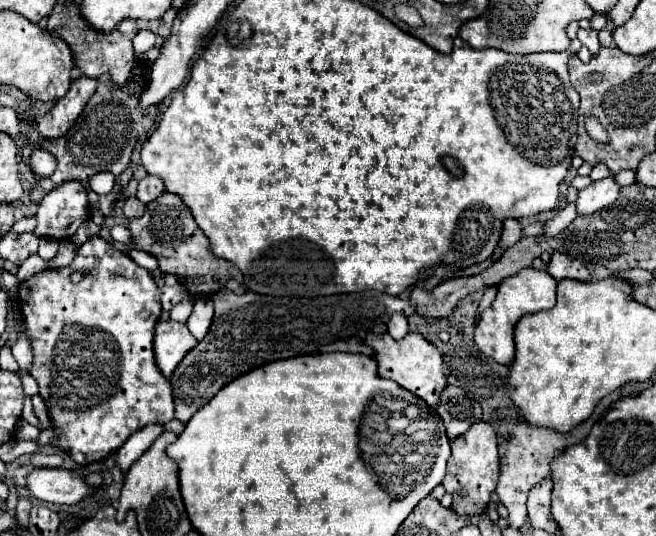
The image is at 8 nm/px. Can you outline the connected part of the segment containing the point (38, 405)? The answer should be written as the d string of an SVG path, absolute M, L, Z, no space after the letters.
M39 396L33 398L33 408L35 408L37 418L39 418L41 422L47 422L47 428L51 428L53 422L51 422L51 418L49 418L49 414L47 414L47 406L45 406L45 402L43 402Z

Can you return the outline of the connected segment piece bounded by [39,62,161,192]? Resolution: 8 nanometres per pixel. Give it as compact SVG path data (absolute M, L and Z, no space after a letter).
M137 62L133 66L129 82L123 86L111 86L111 78L103 74L103 78L99 78L99 86L91 102L87 102L81 116L69 128L71 136L45 138L39 142L39 146L47 148L57 158L55 174L47 180L39 180L39 184L47 192L59 186L61 182L67 182L73 178L87 184L89 178L95 176L97 172L113 172L115 178L119 178L119 174L131 162L131 154L137 142L145 140L161 120L161 106L151 106L147 114L139 114L139 94L143 94L143 86L147 86L147 70L149 68L145 64Z

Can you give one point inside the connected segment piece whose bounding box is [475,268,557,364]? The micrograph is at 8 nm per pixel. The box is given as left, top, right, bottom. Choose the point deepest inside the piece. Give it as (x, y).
(531, 290)

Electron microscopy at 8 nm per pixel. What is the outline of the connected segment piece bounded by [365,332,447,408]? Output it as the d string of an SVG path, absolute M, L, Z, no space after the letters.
M409 332L403 340L393 340L385 334L367 334L365 344L375 348L375 360L379 364L379 376L395 380L399 386L411 390L421 400L425 400L431 408L439 406L439 396L447 386L447 376L443 372L443 356L427 338L419 332Z

